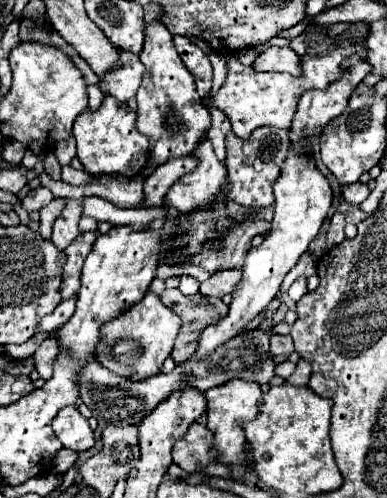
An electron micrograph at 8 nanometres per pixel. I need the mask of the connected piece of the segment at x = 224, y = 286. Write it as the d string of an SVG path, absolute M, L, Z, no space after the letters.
M224 270L224 272L218 272L218 274L214 274L212 278L208 278L206 282L200 284L200 294L202 296L222 298L224 294L230 294L240 280L242 280L242 272L240 270Z

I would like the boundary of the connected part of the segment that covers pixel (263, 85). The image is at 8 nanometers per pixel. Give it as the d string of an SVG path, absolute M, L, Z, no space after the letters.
M364 42L362 44L338 44L338 48L330 52L330 56L322 56L322 58L302 56L300 60L302 60L304 76L300 78L294 78L290 74L278 74L278 72L258 72L250 66L241 64L237 57L230 56L227 58L228 73L224 84L220 86L216 94L212 94L210 98L204 98L204 104L210 108L222 110L232 124L232 132L240 138L248 138L252 130L260 126L290 130L300 96L312 88L322 90L328 84L332 84L332 80L342 74L340 62L352 54L360 54L362 58L366 58L366 44Z

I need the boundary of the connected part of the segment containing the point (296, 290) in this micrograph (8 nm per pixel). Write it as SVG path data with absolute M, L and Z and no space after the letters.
M306 276L298 278L298 280L290 286L290 290L288 290L288 296L290 296L294 302L298 302L304 294L308 294L308 288L306 288Z

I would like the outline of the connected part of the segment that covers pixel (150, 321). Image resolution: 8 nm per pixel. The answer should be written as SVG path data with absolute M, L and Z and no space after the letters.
M146 292L146 296L138 304L132 304L118 318L102 324L100 342L96 344L96 360L118 376L126 376L132 380L160 374L160 366L170 356L180 326L182 320L168 306L164 306L154 292Z

